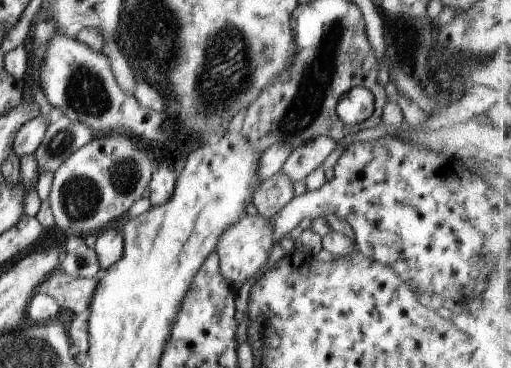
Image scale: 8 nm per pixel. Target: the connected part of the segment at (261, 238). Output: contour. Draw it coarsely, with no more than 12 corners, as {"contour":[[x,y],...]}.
{"contour":[[245,213],[215,249],[236,290],[266,265],[271,219]]}

